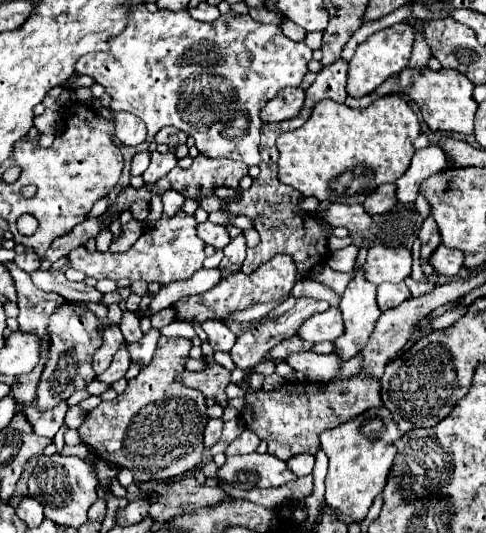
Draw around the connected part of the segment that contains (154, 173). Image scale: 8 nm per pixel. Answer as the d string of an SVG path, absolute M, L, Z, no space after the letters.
M152 152L152 162L150 162L148 170L142 174L142 178L146 180L146 184L154 184L160 178L164 178L176 164L178 164L178 160L172 152L166 152L166 154Z

